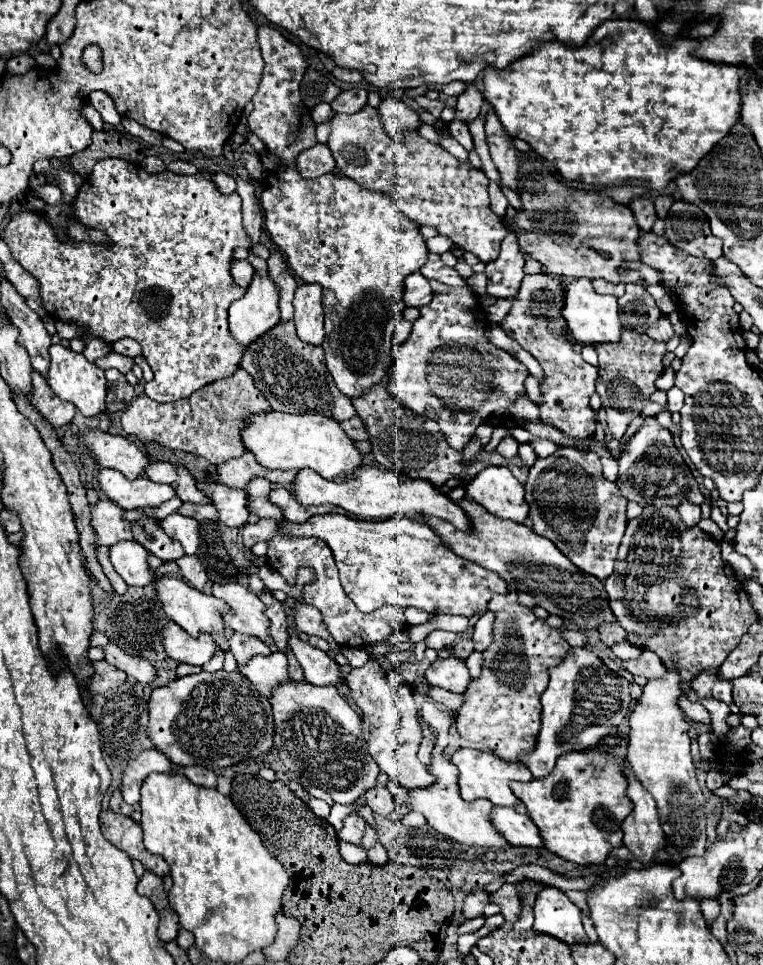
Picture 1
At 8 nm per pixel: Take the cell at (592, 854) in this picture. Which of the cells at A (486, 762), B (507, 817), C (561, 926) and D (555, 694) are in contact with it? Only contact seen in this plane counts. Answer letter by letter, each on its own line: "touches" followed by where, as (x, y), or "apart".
A: touches (515, 794)
B: touches (537, 828)
C: apart
D: touches (560, 756)

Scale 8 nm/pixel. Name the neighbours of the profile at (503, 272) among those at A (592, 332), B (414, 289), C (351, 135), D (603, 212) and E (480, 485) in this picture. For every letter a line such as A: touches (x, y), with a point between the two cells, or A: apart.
A: apart
B: apart
C: touches (499, 249)
D: touches (518, 247)
E: apart

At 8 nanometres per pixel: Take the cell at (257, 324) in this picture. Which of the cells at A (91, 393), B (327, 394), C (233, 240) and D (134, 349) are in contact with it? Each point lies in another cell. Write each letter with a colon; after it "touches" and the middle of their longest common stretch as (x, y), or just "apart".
A: apart
B: touches (262, 334)
C: touches (228, 320)
D: apart

